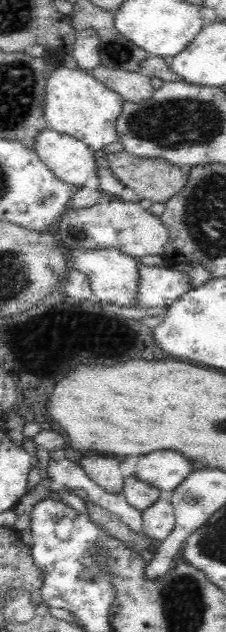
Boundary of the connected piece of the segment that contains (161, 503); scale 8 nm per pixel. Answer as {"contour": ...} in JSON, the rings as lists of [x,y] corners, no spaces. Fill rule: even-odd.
{"contour":[[[160,497],[148,510],[142,512],[143,528],[151,540],[164,540],[175,525],[171,500]]]}

